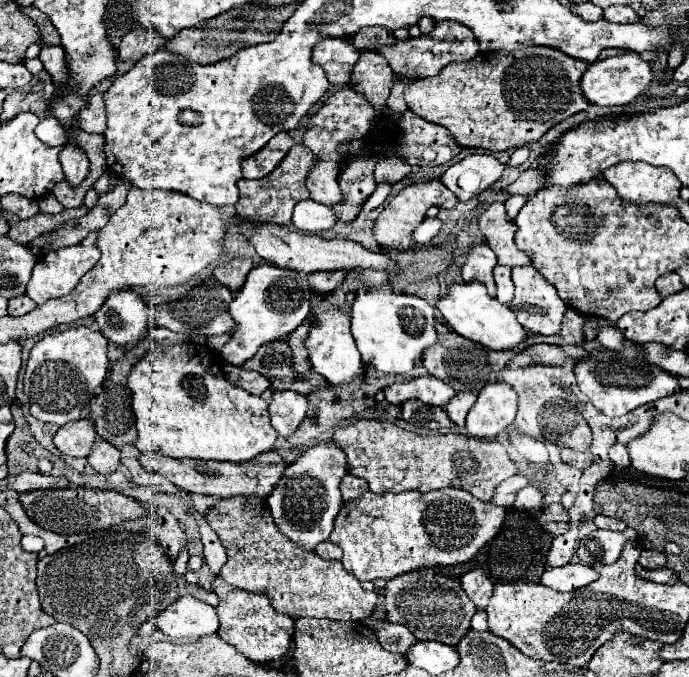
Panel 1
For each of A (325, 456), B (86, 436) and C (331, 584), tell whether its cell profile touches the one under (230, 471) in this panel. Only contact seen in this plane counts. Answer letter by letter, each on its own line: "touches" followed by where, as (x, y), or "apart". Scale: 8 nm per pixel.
A: touches (276, 481)
B: apart
C: touches (243, 495)

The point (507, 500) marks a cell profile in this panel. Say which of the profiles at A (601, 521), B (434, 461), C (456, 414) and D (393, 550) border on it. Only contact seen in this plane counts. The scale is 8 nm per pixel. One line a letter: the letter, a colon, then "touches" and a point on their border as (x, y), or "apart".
A: apart
B: touches (500, 483)
C: apart
D: touches (498, 505)

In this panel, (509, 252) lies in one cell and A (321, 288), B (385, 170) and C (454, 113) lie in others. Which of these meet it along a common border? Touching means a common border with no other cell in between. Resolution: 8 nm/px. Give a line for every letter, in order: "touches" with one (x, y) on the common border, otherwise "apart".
A: apart
B: apart
C: apart

